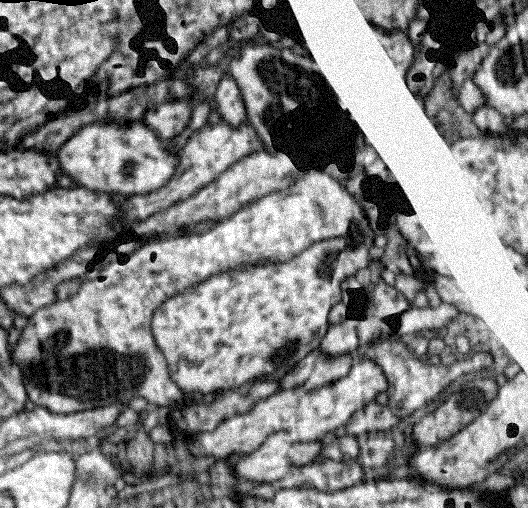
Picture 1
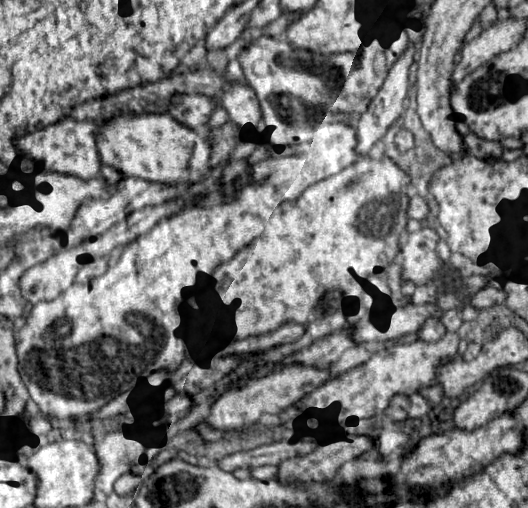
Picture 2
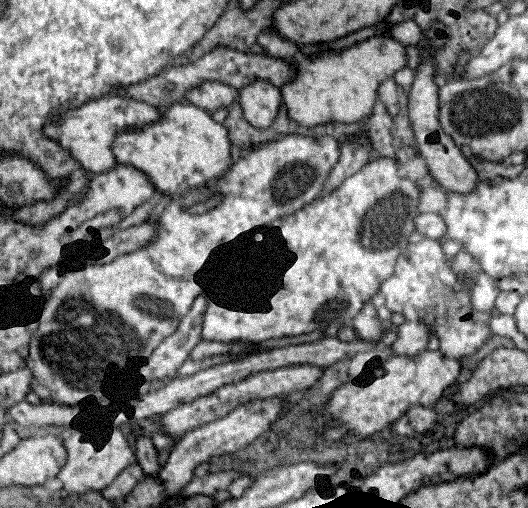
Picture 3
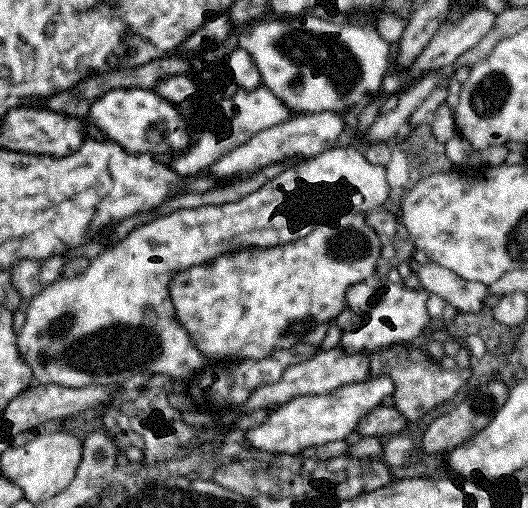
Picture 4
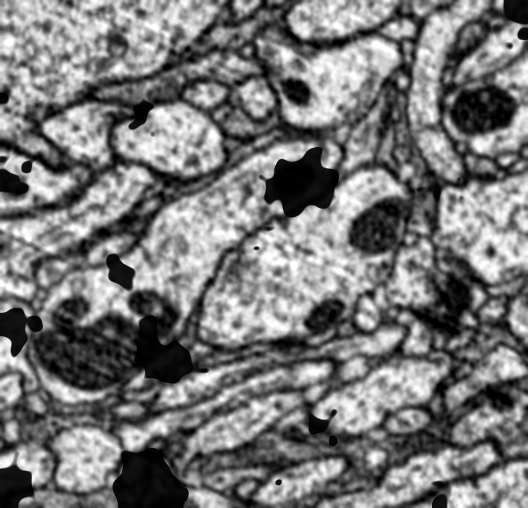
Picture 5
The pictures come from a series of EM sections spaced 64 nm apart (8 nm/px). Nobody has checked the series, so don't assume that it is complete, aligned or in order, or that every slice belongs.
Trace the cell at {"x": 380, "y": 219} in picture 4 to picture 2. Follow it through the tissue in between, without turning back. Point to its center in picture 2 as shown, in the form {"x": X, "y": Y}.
{"x": 420, "y": 209}

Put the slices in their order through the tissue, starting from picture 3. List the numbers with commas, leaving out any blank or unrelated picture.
3, 5, 2, 1, 4

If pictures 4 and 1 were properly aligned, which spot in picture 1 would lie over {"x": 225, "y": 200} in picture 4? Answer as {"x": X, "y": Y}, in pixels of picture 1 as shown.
{"x": 197, "y": 234}

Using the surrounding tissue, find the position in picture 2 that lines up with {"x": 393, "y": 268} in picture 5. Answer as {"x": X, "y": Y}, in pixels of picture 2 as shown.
{"x": 402, "y": 252}

